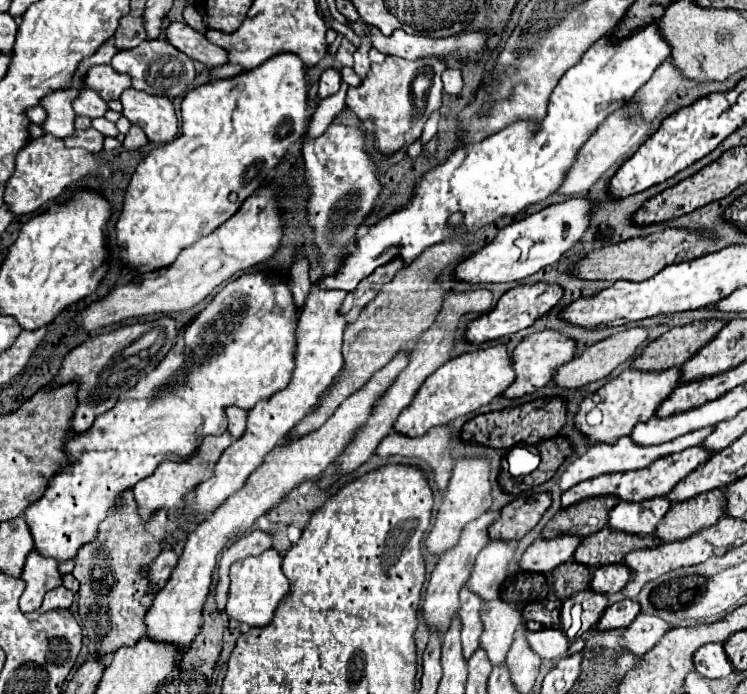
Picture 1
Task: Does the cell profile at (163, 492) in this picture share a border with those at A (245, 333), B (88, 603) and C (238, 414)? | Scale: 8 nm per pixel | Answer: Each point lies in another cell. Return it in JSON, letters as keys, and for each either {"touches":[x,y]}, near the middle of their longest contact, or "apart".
{"A":{"touches":[178,459]},"B":{"touches":[152,513]},"C":{"touches":[230,433]}}

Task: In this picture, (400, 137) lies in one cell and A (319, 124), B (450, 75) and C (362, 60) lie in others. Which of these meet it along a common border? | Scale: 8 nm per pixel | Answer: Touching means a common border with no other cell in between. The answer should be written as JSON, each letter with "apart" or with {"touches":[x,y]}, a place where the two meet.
{"A":{"touches":[345,98]},"B":{"touches":[441,78]},"C":{"touches":[368,71]}}

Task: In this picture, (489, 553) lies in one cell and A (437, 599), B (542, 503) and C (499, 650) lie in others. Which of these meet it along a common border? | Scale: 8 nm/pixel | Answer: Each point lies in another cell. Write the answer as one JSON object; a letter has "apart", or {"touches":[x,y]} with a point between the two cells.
{"A":{"touches":[474,563]},"B":{"touches":[505,539]},"C":{"touches":[491,599]}}

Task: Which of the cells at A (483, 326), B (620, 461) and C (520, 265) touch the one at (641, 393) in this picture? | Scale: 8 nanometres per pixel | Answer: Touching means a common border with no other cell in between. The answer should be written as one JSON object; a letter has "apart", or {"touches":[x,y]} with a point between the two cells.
{"A":"apart","B":{"touches":[611,443]},"C":"apart"}

